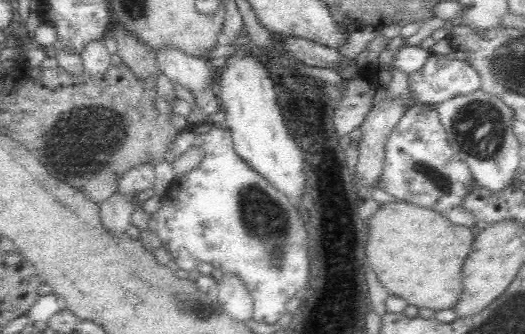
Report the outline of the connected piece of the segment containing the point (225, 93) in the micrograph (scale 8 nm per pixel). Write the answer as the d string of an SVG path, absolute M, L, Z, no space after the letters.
M242 25L237 32L237 35L228 42L231 45L232 54L224 59L220 66L220 78L216 79L216 91L219 97L220 110L225 113L227 128L231 132L234 149L240 157L248 161L248 165L254 167L254 170L274 183L284 195L288 195L292 199L292 203L297 206L297 198L304 186L304 174L302 174L302 154L296 148L294 140L288 136L286 126L282 122L282 114L278 110L278 100L276 100L276 90L274 90L273 77L270 74L270 69L266 66L266 62L262 60L263 56L256 54L258 48L254 44L254 40L250 38L248 28Z

